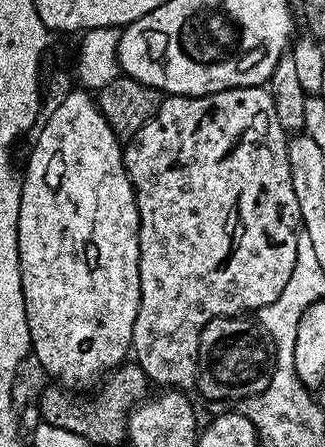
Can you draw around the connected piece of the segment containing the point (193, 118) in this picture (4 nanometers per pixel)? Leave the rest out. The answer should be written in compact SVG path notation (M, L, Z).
M242 86L241 88L233 88L232 90L222 90L216 94L206 94L200 98L184 98L182 96L164 97L160 101L159 110L153 116L153 120L149 120L149 124L145 124L145 128L138 130L126 143L123 151L123 167L127 169L127 174L131 177L131 187L135 190L135 203L139 209L139 283L141 284L137 320L133 324L131 354L133 355L134 362L146 372L148 379L154 385L155 382L159 385L156 387L182 390L184 392L190 391L190 386L194 387L199 377L199 337L205 328L205 324L209 324L209 320L213 320L214 318L239 316L244 312L257 312L265 304L273 304L273 300L277 300L277 296L281 296L281 291L285 289L285 284L289 284L289 276L293 276L293 264L297 264L297 240L301 233L301 219L299 217L299 205L297 204L297 192L293 192L293 176L289 168L289 156L287 155L288 137L288 131L281 128L281 120L277 120L277 108L273 108L270 89L263 86Z

